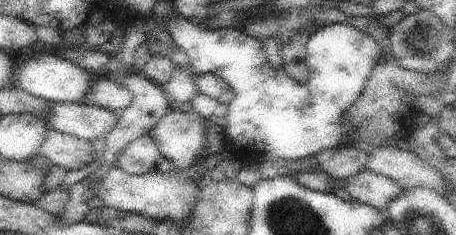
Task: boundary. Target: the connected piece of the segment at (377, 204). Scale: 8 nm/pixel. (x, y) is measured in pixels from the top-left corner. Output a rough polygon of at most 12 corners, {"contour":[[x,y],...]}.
{"contour":[[367,169],[346,181],[351,199],[387,210],[404,191]]}

